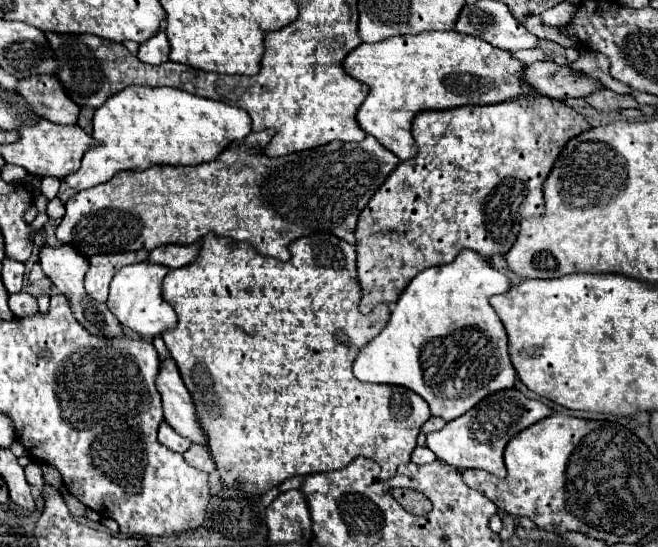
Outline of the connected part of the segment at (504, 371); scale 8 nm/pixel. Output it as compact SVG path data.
M470 249L462 251L450 265L424 269L410 281L400 299L392 305L394 309L390 315L390 323L374 341L370 341L370 345L366 345L366 349L360 351L358 359L354 361L356 379L364 383L406 387L426 399L432 415L438 415L444 421L464 415L490 393L510 389L516 381L516 371L508 357L508 337L496 311L488 303L492 295L506 293L508 289L508 277L492 269L488 261L484 261Z

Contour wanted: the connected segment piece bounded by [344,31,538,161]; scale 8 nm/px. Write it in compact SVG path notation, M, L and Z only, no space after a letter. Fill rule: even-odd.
M430 31L420 35L390 37L372 45L362 43L344 59L344 71L370 87L370 93L356 115L360 127L368 135L376 137L400 161L412 159L418 151L412 137L412 121L422 111L444 111L444 109L456 109L462 105L494 105L494 103L538 95L534 93L534 87L522 81L524 69L526 65L518 61L516 57L512 57L510 51L498 49L478 37L464 35L458 31Z

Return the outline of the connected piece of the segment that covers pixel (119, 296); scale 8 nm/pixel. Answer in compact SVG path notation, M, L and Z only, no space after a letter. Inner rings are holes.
M140 261L134 265L122 267L110 283L110 297L106 301L108 309L118 317L118 321L124 327L140 333L146 339L154 339L156 335L162 335L166 329L172 329L172 325L176 325L174 309L160 295L160 285L166 273L168 273L168 267L164 265Z

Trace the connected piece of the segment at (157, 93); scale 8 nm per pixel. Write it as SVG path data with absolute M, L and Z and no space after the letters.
M174 87L124 89L96 109L92 125L98 145L84 155L82 167L64 179L76 191L104 183L124 169L144 171L152 165L176 167L214 161L232 141L240 141L252 131L252 119L244 109Z

